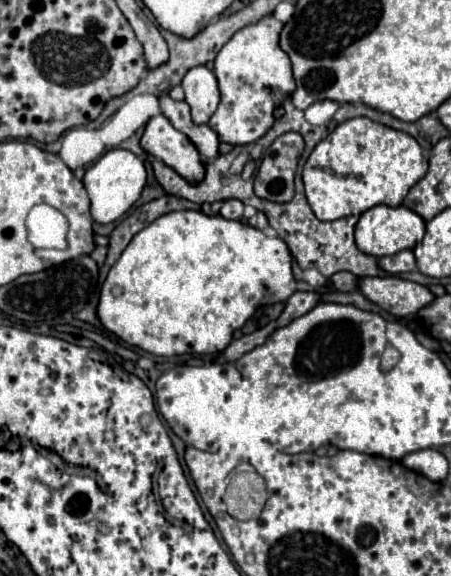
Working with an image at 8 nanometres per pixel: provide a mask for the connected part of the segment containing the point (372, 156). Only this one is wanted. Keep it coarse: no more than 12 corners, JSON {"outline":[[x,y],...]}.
{"outline":[[340,123],[304,165],[320,221],[398,207],[428,171],[414,137]]}

